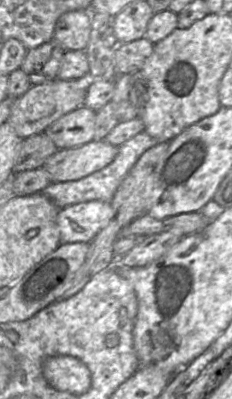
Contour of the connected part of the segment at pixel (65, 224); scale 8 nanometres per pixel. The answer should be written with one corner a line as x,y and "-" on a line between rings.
88,201
60,209
57,215
60,244
91,243
112,217
112,205
104,201

